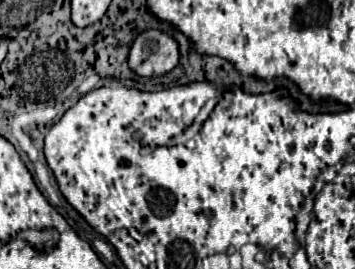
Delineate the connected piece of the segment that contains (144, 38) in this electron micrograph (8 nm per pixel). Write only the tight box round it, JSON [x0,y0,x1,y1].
[128,30,178,78]

